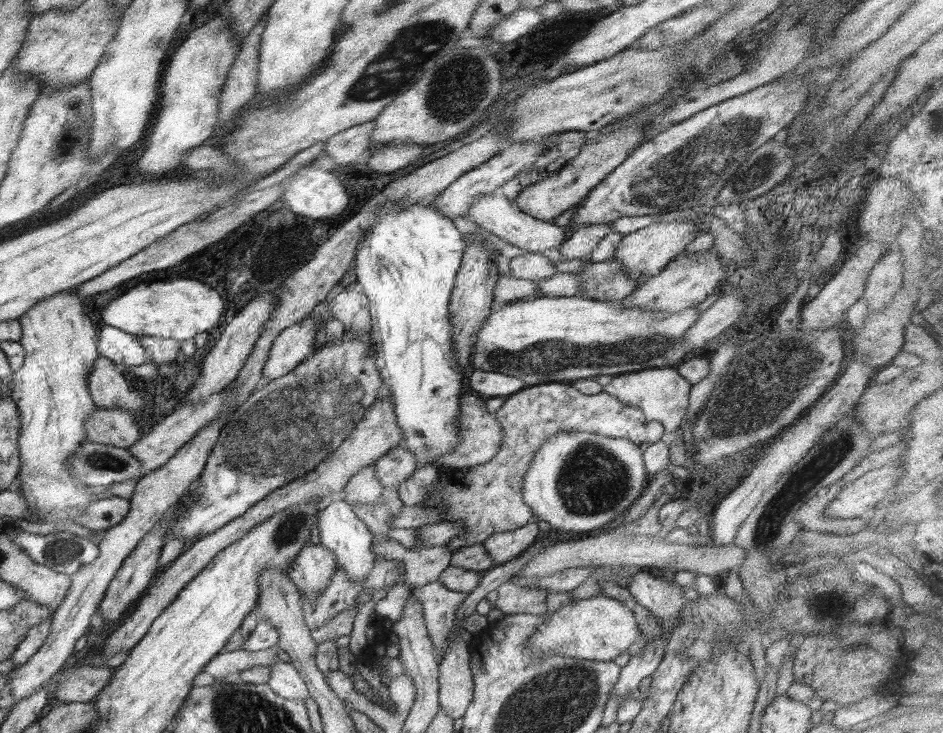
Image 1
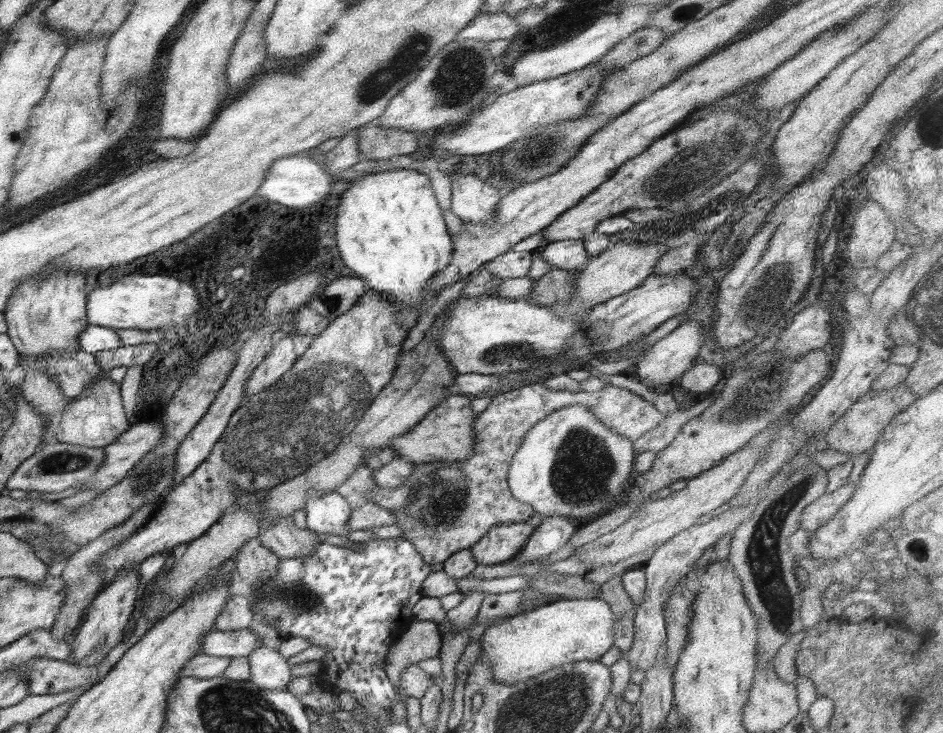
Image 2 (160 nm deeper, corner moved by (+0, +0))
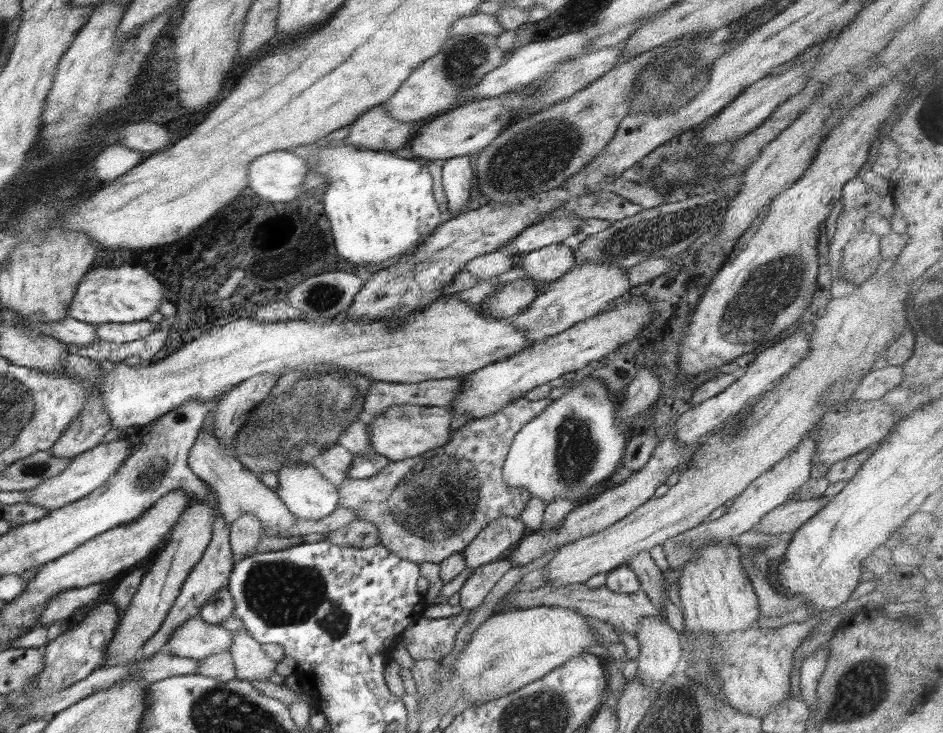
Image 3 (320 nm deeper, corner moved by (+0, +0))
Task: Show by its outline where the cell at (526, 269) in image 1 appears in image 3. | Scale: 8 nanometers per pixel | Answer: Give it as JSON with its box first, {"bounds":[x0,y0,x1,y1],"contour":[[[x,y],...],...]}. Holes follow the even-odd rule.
{"bounds":[463,250,516,280],"contour":[[[498,250],[466,261],[463,270],[478,279],[488,280],[512,269],[515,266],[516,256],[516,254],[504,254]]]}

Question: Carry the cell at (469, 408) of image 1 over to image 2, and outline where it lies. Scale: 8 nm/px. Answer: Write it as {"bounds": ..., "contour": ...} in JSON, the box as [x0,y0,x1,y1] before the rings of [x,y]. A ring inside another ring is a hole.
{"bounds":[390,394,478,464],"contour":[[[448,394],[438,401],[428,414],[425,414],[420,422],[412,427],[412,430],[394,438],[390,448],[398,454],[399,458],[406,459],[412,464],[464,461],[468,456],[472,456],[474,446],[476,446],[472,425],[478,414],[472,413],[471,399],[472,397],[459,394]]]}

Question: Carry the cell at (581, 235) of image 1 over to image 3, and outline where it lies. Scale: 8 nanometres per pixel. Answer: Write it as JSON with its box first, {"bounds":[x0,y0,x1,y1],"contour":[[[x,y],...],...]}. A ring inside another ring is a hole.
{"bounds":[515,243,576,289],"contour":[[[560,243],[516,256],[515,266],[524,268],[524,278],[535,280],[545,289],[576,266],[575,254],[572,248]]]}

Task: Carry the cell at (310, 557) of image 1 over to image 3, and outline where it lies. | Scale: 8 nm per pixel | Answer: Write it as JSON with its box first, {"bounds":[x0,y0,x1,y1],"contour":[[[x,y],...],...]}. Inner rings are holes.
{"bounds":[187,432,298,536],"contour":[[[199,432],[187,462],[192,473],[212,488],[218,499],[217,508],[228,524],[244,513],[254,514],[260,519],[264,529],[272,529],[278,532],[275,535],[279,536],[280,532],[287,531],[294,523],[297,523],[298,518],[288,511],[276,492],[266,487],[257,474],[250,472],[242,463],[236,462],[236,458],[224,453],[218,439],[210,432]]]}

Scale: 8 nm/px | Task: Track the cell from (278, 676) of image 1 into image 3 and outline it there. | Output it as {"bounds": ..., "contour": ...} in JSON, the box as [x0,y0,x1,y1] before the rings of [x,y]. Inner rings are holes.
{"bounds":[229,629,278,681],"contour":[[[246,629],[232,632],[229,653],[235,666],[236,679],[268,681],[278,661],[272,660],[262,650],[258,642]]]}

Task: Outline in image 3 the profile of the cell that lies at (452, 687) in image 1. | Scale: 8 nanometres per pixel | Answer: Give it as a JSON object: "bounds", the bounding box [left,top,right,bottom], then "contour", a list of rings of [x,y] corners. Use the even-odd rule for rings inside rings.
{"bounds":[458,558,514,610],"contour":[[[507,558],[476,568],[458,591],[459,605],[471,610],[482,604],[486,594],[512,568],[514,564]]]}

